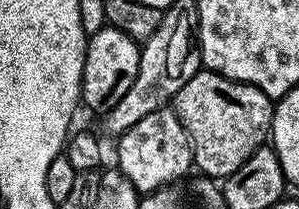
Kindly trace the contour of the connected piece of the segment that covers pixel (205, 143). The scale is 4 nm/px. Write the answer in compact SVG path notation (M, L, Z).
M199 71L180 87L173 99L174 114L190 137L194 165L210 179L224 179L244 164L244 159L267 144L274 105L264 91L219 73Z

